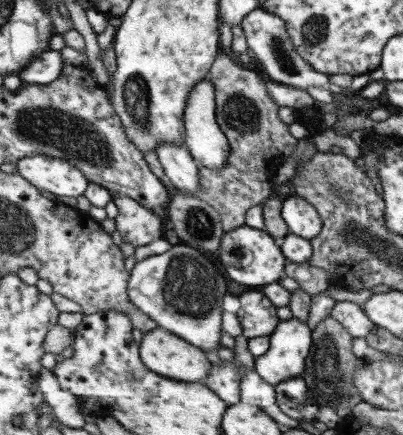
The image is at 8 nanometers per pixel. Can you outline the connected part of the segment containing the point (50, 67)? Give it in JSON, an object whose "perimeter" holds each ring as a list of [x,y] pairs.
{"perimeter":[[[47,50],[36,56],[28,66],[24,66],[17,76],[21,83],[46,85],[57,80],[65,62],[57,51]]]}

